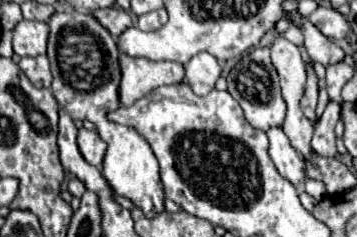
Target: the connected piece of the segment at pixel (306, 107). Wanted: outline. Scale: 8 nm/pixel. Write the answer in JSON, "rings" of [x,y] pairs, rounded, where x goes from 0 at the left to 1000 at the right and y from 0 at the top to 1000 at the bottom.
{"rings":[[[860,270],[860,354],[843,414],[843,464],[866,506],[882,506],[882,447],[888,447],[888,321],[871,270]]]}

